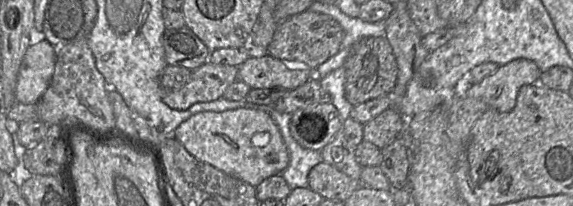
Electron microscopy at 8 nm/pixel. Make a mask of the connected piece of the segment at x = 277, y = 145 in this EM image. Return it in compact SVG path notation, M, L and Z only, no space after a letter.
M236 108L223 112L199 112L183 121L173 136L197 159L256 187L266 178L281 175L289 164L289 152L277 124L266 112Z

